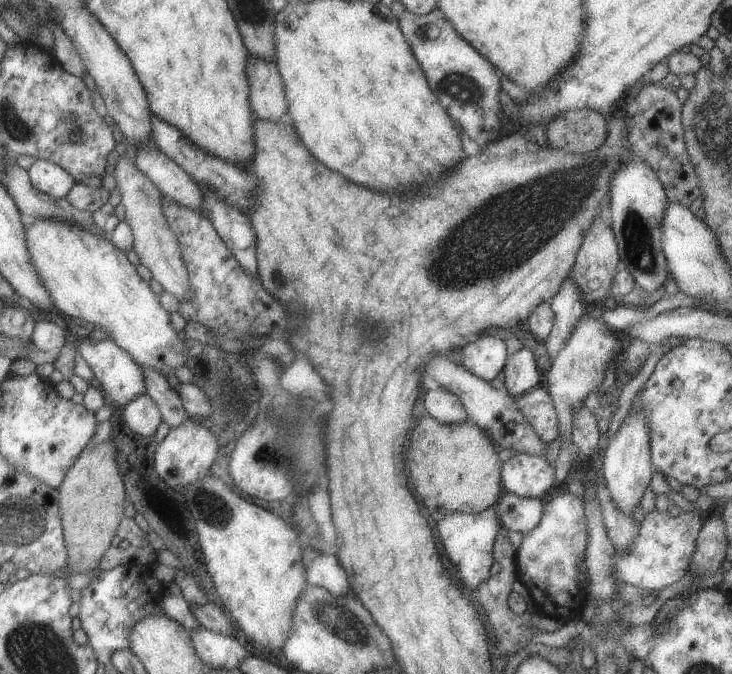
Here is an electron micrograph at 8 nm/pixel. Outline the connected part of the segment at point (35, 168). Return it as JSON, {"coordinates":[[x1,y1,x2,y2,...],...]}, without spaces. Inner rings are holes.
{"coordinates":[[35,159,27,175,33,188,55,199,66,197,76,184,65,170,44,159]]}

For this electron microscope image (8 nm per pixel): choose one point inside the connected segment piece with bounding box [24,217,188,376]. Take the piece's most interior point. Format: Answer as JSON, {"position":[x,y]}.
{"position":[85,276]}

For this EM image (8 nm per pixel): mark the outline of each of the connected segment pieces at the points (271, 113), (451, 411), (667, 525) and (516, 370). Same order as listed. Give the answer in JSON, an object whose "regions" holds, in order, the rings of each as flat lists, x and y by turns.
{"regions":[[[248,55,244,74,248,85,247,103,254,116,272,124,285,120,286,101,276,64]],[[429,388,423,391,425,410,429,417,441,423,461,423,467,420,467,414,463,409,459,398,448,392,445,388]],[[651,510,647,512,641,522,636,523,637,535,629,545,623,549,615,549,612,557,614,567,612,578,617,583,624,583,645,591,659,591,675,583,684,576,690,566,696,539,704,526,705,515,699,512,683,512,675,518,667,513]],[[522,347,518,352,513,352,503,368,504,392,517,398,521,394,527,393,530,388,541,385,537,370,539,367,531,350]]]}

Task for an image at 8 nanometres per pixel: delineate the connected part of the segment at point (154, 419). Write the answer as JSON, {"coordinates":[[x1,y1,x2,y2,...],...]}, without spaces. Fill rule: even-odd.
{"coordinates":[[147,394,134,397,123,408,123,423,134,434,154,434,159,422,162,422,159,410]]}

